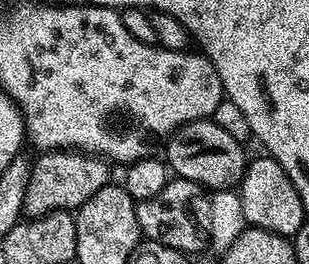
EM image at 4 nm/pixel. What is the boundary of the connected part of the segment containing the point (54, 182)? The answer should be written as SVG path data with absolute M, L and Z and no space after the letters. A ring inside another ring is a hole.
M46 151L33 164L24 195L24 213L27 218L42 217L46 213L77 211L96 191L111 184L111 166L92 153L77 151Z

